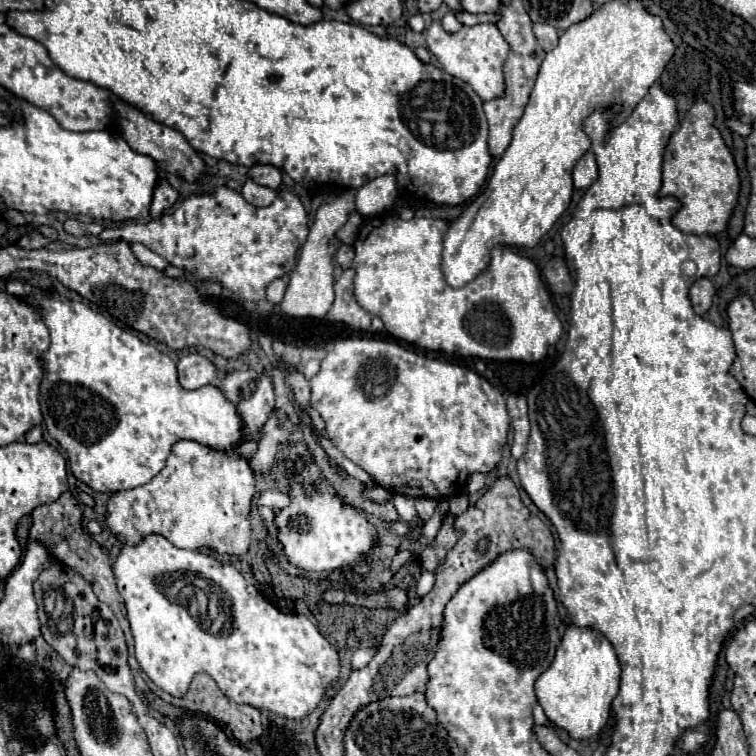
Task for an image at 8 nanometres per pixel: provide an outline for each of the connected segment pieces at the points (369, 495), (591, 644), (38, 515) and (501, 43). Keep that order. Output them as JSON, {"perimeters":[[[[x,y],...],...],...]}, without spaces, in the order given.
{"perimeters":[[[[368,487],[364,491],[364,497],[366,499],[372,499],[372,501],[388,501],[390,499],[390,493],[386,489],[382,489],[382,487]]],[[[570,625],[558,645],[554,661],[536,679],[536,697],[554,725],[564,729],[572,739],[588,739],[606,725],[618,683],[620,665],[612,645],[598,631]]],[[[70,491],[62,493],[62,497],[50,505],[40,505],[32,511],[32,525],[30,525],[30,533],[28,537],[32,541],[38,541],[42,545],[46,545],[50,549],[50,553],[54,553],[54,557],[58,557],[62,563],[70,565],[72,569],[76,569],[82,577],[86,577],[86,581],[92,581],[94,583],[94,593],[98,595],[100,601],[104,601],[116,615],[116,619],[120,621],[124,633],[126,633],[126,641],[128,641],[128,651],[130,651],[130,657],[128,657],[128,663],[130,667],[136,671],[136,657],[134,657],[134,639],[132,639],[132,631],[130,631],[130,623],[126,619],[126,607],[122,603],[122,597],[116,589],[116,581],[114,581],[114,573],[112,573],[112,567],[110,567],[110,559],[108,555],[102,551],[102,547],[82,531],[82,509],[78,505],[78,501],[72,497]]],[[[433,22],[427,30],[426,42],[432,55],[436,55],[438,63],[442,65],[442,69],[466,81],[482,97],[482,101],[490,101],[504,93],[502,65],[510,49],[494,23],[484,23],[484,25],[474,25],[474,27],[464,25],[452,36],[443,29],[441,22]]]]}

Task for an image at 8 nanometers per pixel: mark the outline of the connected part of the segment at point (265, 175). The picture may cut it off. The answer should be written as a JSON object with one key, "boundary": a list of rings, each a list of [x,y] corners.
{"boundary":[[[254,165],[254,167],[250,167],[248,177],[254,183],[264,185],[264,187],[270,187],[270,189],[278,189],[280,179],[282,179],[280,171],[276,167],[272,167],[272,165]]]}

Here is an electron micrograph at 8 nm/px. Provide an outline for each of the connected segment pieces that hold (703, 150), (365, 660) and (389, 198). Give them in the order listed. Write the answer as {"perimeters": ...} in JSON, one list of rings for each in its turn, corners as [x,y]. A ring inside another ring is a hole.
{"perimeters":[[[[698,99],[680,121],[678,131],[674,131],[664,151],[660,195],[672,195],[680,199],[682,207],[672,221],[684,233],[716,235],[724,231],[738,201],[738,169],[720,131],[714,127],[714,119],[714,107],[708,101]]],[[[358,649],[358,651],[354,651],[354,655],[352,655],[352,669],[362,669],[362,667],[366,667],[366,665],[370,663],[370,659],[372,659],[372,653],[370,653],[368,649]]],[[[390,175],[376,177],[356,191],[356,211],[362,217],[374,217],[390,209],[396,201],[396,179]]]]}

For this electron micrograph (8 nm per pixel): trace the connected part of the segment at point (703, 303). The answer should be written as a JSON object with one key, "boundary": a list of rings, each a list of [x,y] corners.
{"boundary":[[[700,277],[692,287],[690,287],[690,301],[692,301],[692,307],[698,315],[704,315],[710,305],[712,305],[712,297],[714,297],[716,289],[714,285],[710,283],[710,279],[706,277]]]}

